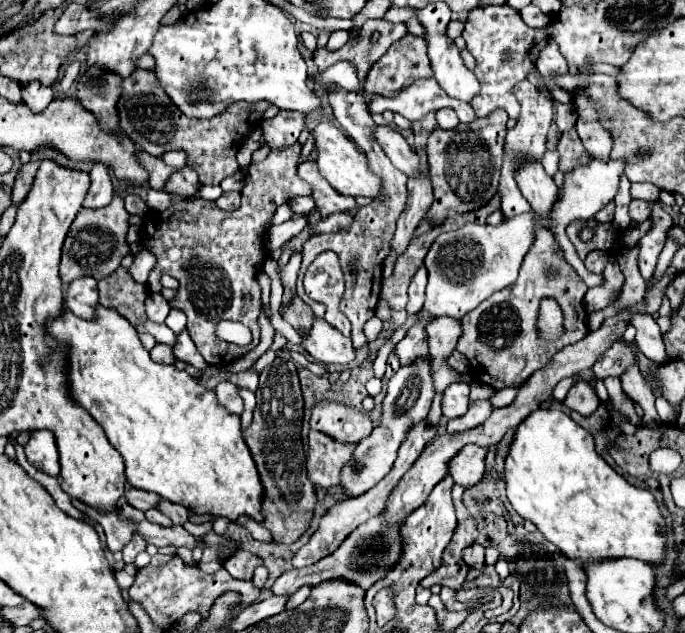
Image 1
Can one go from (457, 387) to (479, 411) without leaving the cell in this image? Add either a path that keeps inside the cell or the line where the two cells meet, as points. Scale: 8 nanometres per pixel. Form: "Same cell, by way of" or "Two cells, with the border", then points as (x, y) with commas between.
Two cells, with the border (449, 421), (455, 420), (456, 418), (464, 417), (464, 414), (468, 413), (469, 403), (471, 401)

